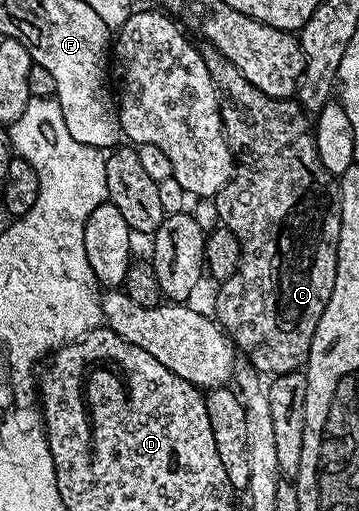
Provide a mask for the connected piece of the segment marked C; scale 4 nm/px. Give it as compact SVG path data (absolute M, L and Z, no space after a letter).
M201 44L199 51L210 71L210 79L220 95L220 118L224 124L224 134L234 158L234 168L228 186L222 192L217 193L214 198L217 205L217 215L219 224L227 226L237 236L241 247L241 257L237 270L234 271L234 275L225 279L219 286L220 294L216 297L214 317L220 328L234 342L235 348L243 356L245 353L252 360L250 363L255 372L261 375L291 373L299 370L302 362L307 358L308 348L314 339L314 327L318 327L318 319L322 319L322 311L326 311L326 303L330 303L330 291L334 291L334 275L338 267L338 227L342 227L340 187L337 178L328 173L322 165L322 159L318 159L313 122L310 120L309 114L295 100L271 97L262 91L258 91L258 87L254 87L254 83L250 83L250 79L246 79L246 75L242 75L242 71L238 71L238 67L234 67L234 63L230 63L230 59L226 59L226 55L219 53L213 45Z

